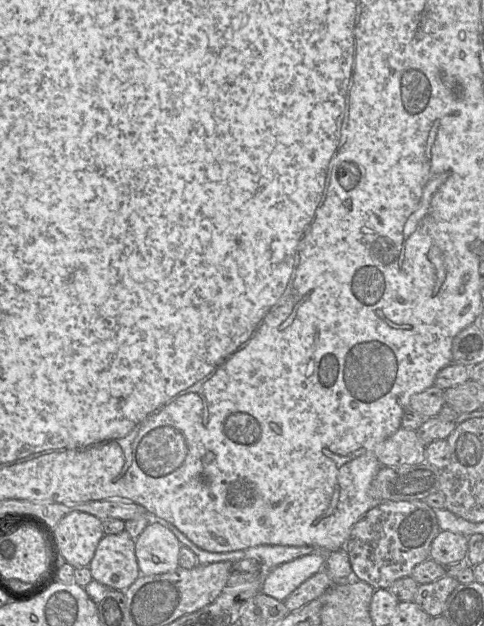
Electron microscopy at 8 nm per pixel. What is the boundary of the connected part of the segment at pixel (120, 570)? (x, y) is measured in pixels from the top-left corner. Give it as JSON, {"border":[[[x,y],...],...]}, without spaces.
{"border":[[[123,531],[104,535],[88,568],[92,579],[114,590],[127,590],[140,576],[135,540]]]}

